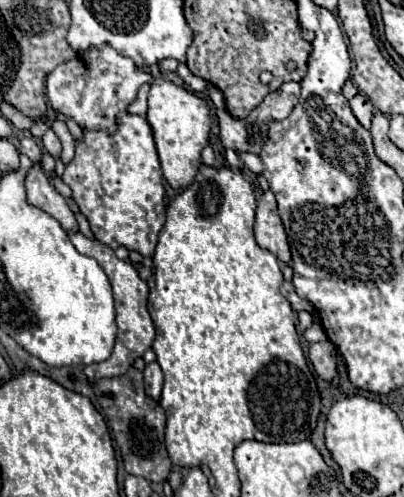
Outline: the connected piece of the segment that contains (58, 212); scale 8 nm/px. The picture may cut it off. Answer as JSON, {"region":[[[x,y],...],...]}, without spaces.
{"region":[[[34,165],[24,179],[26,185],[26,201],[42,211],[46,211],[48,215],[52,215],[66,231],[76,231],[76,219],[74,213],[68,209],[66,199],[50,185],[44,169],[38,165]]]}

